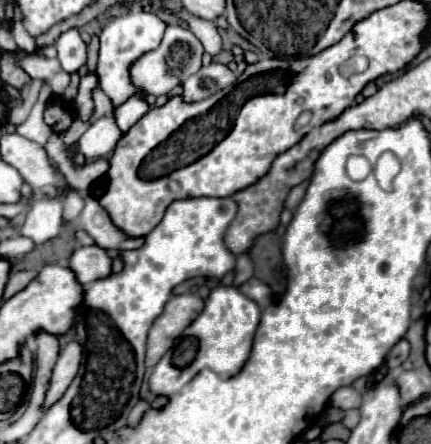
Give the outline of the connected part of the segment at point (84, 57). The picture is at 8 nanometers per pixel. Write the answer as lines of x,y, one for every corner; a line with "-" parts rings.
76,29
62,33
56,41
56,49
58,49
58,61
68,75
78,73
78,69
84,67
88,61
88,45
82,41

